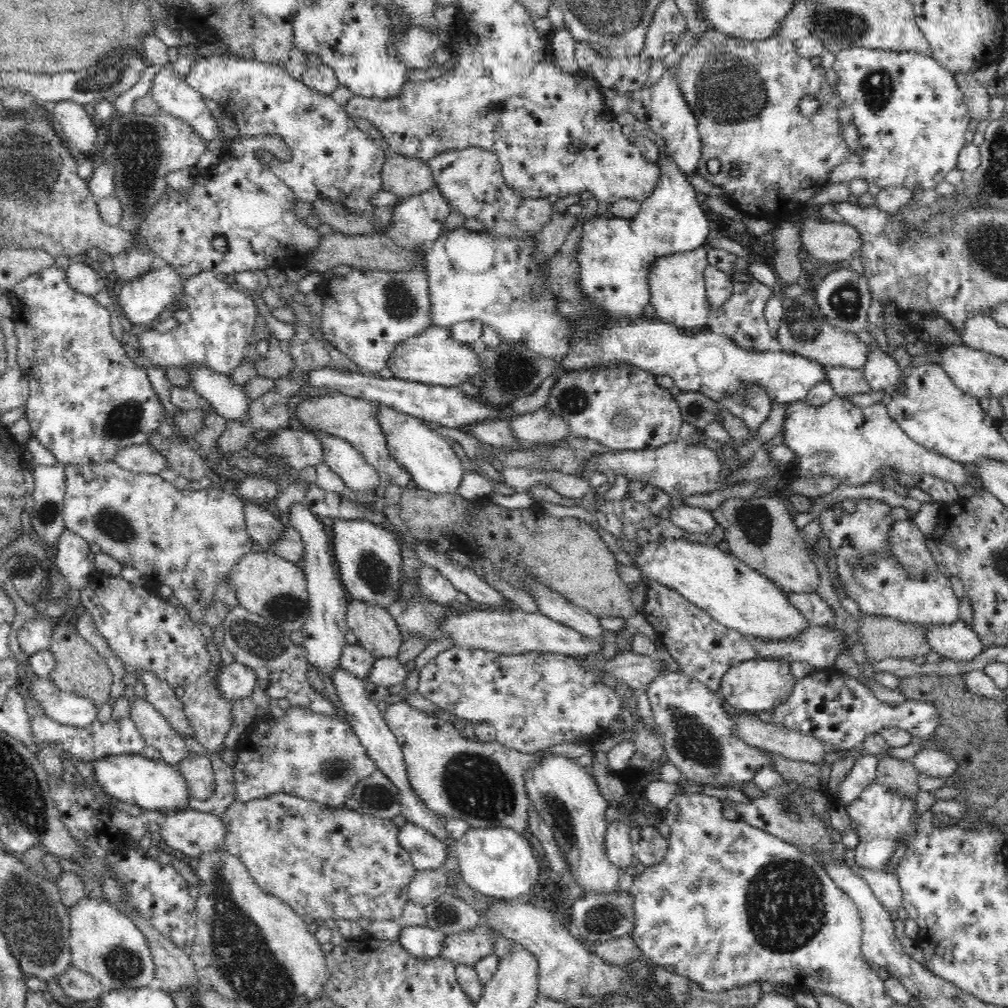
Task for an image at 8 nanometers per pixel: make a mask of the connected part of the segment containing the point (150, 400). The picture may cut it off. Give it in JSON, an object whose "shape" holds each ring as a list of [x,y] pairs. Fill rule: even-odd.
{"shape":[[[56,265],[31,274],[28,278],[18,282],[10,295],[13,303],[13,316],[15,333],[18,337],[17,344],[17,364],[27,376],[29,382],[29,399],[25,404],[26,417],[31,426],[33,435],[58,459],[59,463],[65,465],[86,465],[87,463],[100,463],[102,461],[112,461],[114,455],[125,446],[140,445],[148,442],[156,432],[159,431],[160,422],[168,421],[166,410],[163,407],[156,391],[152,387],[152,382],[148,379],[147,370],[144,367],[136,367],[134,360],[130,359],[122,343],[112,333],[112,322],[110,321],[110,308],[103,307],[93,296],[82,294],[77,290],[72,290],[65,279],[65,271],[58,269]]]}

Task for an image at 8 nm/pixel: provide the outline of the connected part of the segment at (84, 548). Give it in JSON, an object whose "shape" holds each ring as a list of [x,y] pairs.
{"shape":[[[65,528],[64,532],[61,532],[59,541],[56,544],[56,550],[56,556],[54,556],[55,563],[52,564],[53,568],[60,570],[64,581],[70,583],[70,589],[81,592],[87,586],[93,572],[96,570],[95,554],[90,551],[90,543]]]}

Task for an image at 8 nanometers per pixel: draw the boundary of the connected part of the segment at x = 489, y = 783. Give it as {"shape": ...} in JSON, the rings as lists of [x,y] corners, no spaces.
{"shape":[[[400,698],[389,700],[383,718],[396,735],[403,750],[408,780],[424,804],[445,820],[464,819],[477,829],[510,828],[527,834],[531,802],[524,782],[526,772],[544,756],[564,754],[575,759],[594,752],[584,743],[561,742],[538,752],[524,753],[497,740],[473,742],[462,737],[451,721],[425,714]]]}

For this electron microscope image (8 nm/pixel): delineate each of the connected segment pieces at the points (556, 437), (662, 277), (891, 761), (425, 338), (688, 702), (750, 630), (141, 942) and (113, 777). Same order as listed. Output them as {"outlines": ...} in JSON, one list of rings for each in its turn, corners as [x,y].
{"outlines":[[[[545,407],[509,419],[514,438],[521,446],[536,446],[544,442],[558,442],[570,437],[568,423],[561,416],[554,416]]],[[[703,246],[685,253],[661,256],[652,261],[647,276],[651,292],[650,304],[654,306],[659,320],[672,323],[686,333],[701,331],[704,326],[714,327],[710,321],[710,303],[706,298],[704,271],[708,265],[707,250]]],[[[890,756],[878,758],[876,780],[902,797],[916,800],[918,775],[916,767],[906,760]]],[[[434,325],[424,329],[415,337],[399,342],[389,356],[388,367],[396,378],[447,387],[458,387],[463,382],[470,382],[468,378],[480,376],[484,372],[484,365],[480,365],[475,345],[454,340],[449,327]]],[[[664,669],[645,689],[650,699],[653,719],[655,725],[658,726],[658,734],[662,738],[663,747],[666,752],[668,762],[678,767],[683,772],[684,776],[690,781],[709,784],[711,787],[730,788],[740,790],[744,788],[744,784],[752,784],[754,774],[761,767],[767,767],[769,761],[766,758],[765,752],[755,746],[746,744],[735,732],[735,722],[732,721],[732,716],[723,710],[722,704],[726,699],[717,696],[718,691],[710,690],[703,682],[696,678],[688,676],[680,671],[679,673]]],[[[669,538],[650,541],[638,549],[639,554],[633,556],[634,565],[648,582],[655,581],[677,591],[719,624],[742,635],[780,642],[796,638],[812,625],[796,607],[790,605],[786,592],[717,546],[688,542],[685,538]]],[[[85,896],[76,904],[68,907],[70,919],[69,941],[72,966],[97,978],[103,986],[102,995],[109,990],[124,988],[137,989],[147,987],[155,976],[155,964],[141,930],[121,911],[112,906],[108,901],[102,901],[98,897]]],[[[141,754],[108,755],[93,761],[95,780],[111,798],[136,804],[143,810],[160,810],[163,815],[186,810],[189,786],[176,765],[150,760]]]]}

